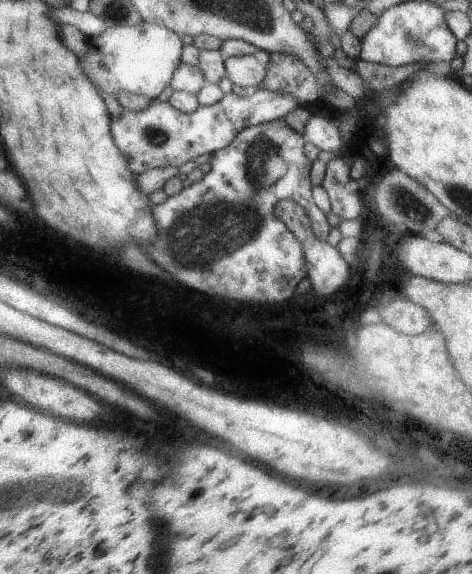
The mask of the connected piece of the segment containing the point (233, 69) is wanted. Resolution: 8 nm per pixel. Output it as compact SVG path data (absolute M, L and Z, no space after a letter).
M255 55L228 58L226 67L232 81L250 91L257 90L267 80L268 66Z

